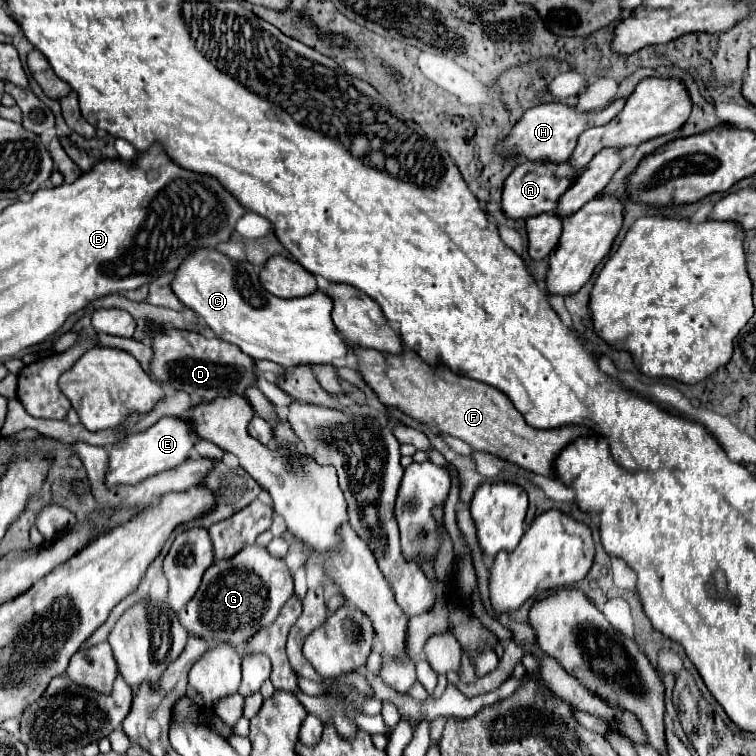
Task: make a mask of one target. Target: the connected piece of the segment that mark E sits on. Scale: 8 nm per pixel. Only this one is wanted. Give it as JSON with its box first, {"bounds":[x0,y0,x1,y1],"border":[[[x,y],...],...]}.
{"bounds":[105,417,199,489],"border":[[[163,417],[147,431],[129,435],[127,441],[117,443],[109,449],[109,465],[107,465],[107,475],[105,475],[107,487],[113,489],[117,485],[135,485],[147,479],[149,475],[157,475],[161,471],[177,467],[189,457],[189,451],[197,439],[199,437],[193,435],[191,425],[177,417]]]}

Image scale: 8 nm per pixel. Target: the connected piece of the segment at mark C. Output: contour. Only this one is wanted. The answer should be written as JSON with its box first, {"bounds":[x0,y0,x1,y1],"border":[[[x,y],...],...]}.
{"bounds":[171,249,349,369],"border":[[[217,249],[195,251],[175,269],[171,291],[197,313],[205,325],[223,341],[237,345],[251,359],[269,359],[285,369],[297,365],[331,363],[345,357],[349,347],[337,335],[331,321],[333,301],[315,291],[311,297],[281,299],[267,293],[249,261],[235,261]]]}

